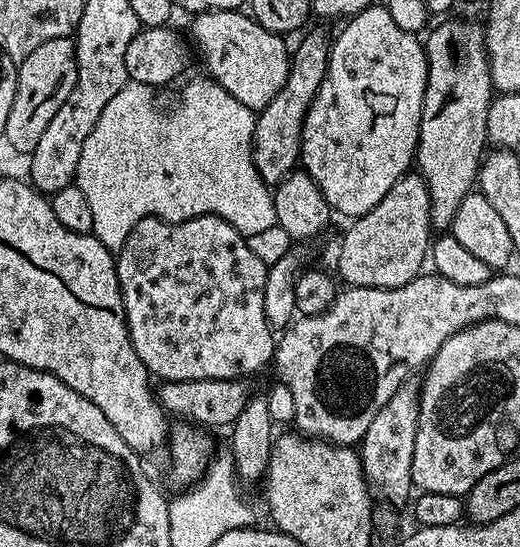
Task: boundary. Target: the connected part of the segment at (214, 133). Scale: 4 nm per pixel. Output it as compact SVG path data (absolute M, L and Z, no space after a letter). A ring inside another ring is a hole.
M200 77L194 82L186 84L185 91L182 92L181 99L177 102L177 107L170 114L164 114L163 111L157 110L157 102L153 99L154 87L132 80L126 82L123 88L119 88L119 92L115 92L115 97L107 103L107 108L103 108L102 114L99 115L99 121L95 123L95 128L91 128L91 136L87 136L87 140L83 140L83 152L79 156L75 185L83 192L83 197L91 207L93 237L98 238L108 250L114 252L121 250L131 228L144 218L162 218L164 222L186 222L192 218L214 214L216 218L223 219L227 224L231 224L231 228L235 228L246 236L265 234L269 229L274 229L277 226L273 190L263 180L263 176L259 176L259 168L255 168L253 159L253 133L257 123L257 114L251 108L247 108L247 104L239 104L239 100L235 100L235 96L231 96L231 92L227 92L227 88L223 88L212 78Z

